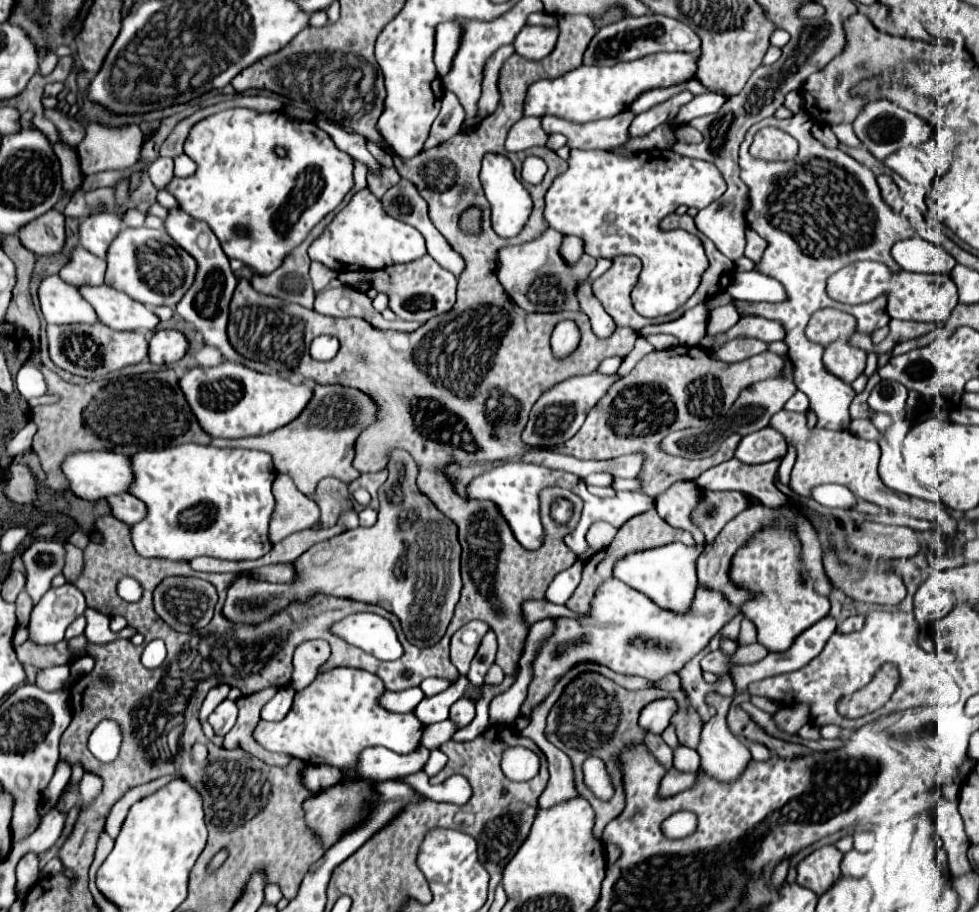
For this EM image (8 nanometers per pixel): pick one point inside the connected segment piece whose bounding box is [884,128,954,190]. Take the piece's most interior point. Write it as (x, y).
(914, 164)

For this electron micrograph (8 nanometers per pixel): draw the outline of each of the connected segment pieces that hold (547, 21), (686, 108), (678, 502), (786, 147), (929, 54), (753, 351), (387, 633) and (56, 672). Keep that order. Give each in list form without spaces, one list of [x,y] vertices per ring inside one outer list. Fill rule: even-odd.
[[[538,12],[538,14],[532,14],[528,18],[528,24],[540,24],[540,26],[558,26],[558,20],[552,16],[552,14],[544,14],[544,12]]]
[[[700,94],[696,96],[692,102],[684,104],[676,116],[676,120],[680,124],[688,124],[690,120],[698,118],[698,116],[704,116],[704,114],[714,114],[722,108],[722,104],[726,102],[726,98],[718,96],[718,94]]]
[[[676,482],[656,498],[656,510],[660,518],[664,518],[670,526],[688,530],[698,544],[704,544],[704,534],[696,530],[694,524],[688,520],[698,498],[700,490],[698,486],[694,486],[694,482]]]
[[[762,128],[750,146],[750,154],[762,160],[794,160],[796,140],[776,128]],[[790,140],[790,142],[786,142]]]
[[[854,14],[850,22],[846,24],[848,32],[848,44],[846,50],[834,58],[826,68],[814,72],[806,84],[802,86],[804,94],[804,108],[812,116],[814,122],[822,124],[852,124],[856,116],[866,106],[866,98],[850,98],[848,90],[868,78],[868,74],[878,74],[882,70],[894,68],[902,60],[926,60],[926,62],[942,62],[944,60],[944,44],[930,44],[914,38],[900,38],[886,32],[880,32],[864,14]]]
[[[742,338],[742,340],[730,340],[718,346],[712,346],[712,352],[716,358],[726,363],[742,361],[746,358],[762,353],[764,351],[776,352],[786,360],[786,368],[790,368],[790,362],[786,358],[786,344],[784,341],[763,342],[755,338]]]
[[[358,612],[344,618],[340,624],[334,624],[332,630],[349,644],[366,650],[378,660],[392,662],[404,654],[392,622],[384,616],[372,612]]]
[[[70,666],[46,668],[46,670],[40,670],[40,672],[38,672],[36,686],[40,686],[42,690],[48,690],[48,692],[60,690],[60,688],[64,688],[68,676],[70,676]]]

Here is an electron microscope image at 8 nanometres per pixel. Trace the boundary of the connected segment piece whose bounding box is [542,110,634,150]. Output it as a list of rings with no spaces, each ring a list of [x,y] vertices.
[[[630,110],[616,114],[614,118],[606,120],[594,120],[586,124],[576,124],[558,116],[542,116],[542,128],[546,134],[564,134],[568,138],[570,148],[580,150],[594,150],[594,148],[614,148],[628,140],[628,126],[634,120],[634,114]]]

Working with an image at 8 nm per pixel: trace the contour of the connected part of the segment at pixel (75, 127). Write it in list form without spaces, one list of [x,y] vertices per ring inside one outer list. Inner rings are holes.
[[[46,109],[44,114],[58,128],[62,141],[76,147],[84,139],[85,128],[61,110]]]

